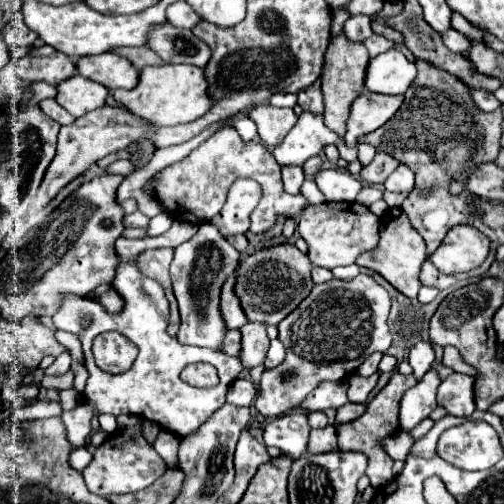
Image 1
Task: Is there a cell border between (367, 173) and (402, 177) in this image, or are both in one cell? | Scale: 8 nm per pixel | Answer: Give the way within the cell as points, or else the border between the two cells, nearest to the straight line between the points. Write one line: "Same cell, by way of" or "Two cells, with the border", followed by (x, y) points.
Two cells, with the border (384, 184), (386, 182), (386, 179), (388, 179), (388, 177), (401, 164)

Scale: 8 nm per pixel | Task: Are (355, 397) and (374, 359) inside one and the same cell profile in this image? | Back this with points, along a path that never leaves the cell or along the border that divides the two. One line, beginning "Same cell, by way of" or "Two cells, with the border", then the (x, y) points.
Two cells, with the border (354, 374), (362, 377), (377, 374)

